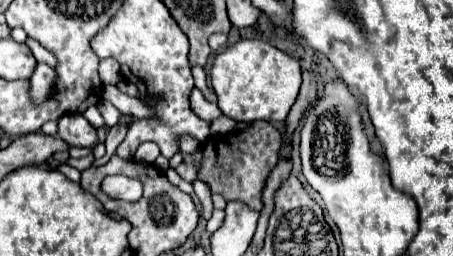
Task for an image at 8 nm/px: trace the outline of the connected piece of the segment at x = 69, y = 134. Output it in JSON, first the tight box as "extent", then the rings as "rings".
{"extent":[58,113,98,149],"rings":[[[66,113],[58,121],[58,135],[70,147],[88,147],[92,149],[98,143],[98,131],[80,115],[80,113]]]}

